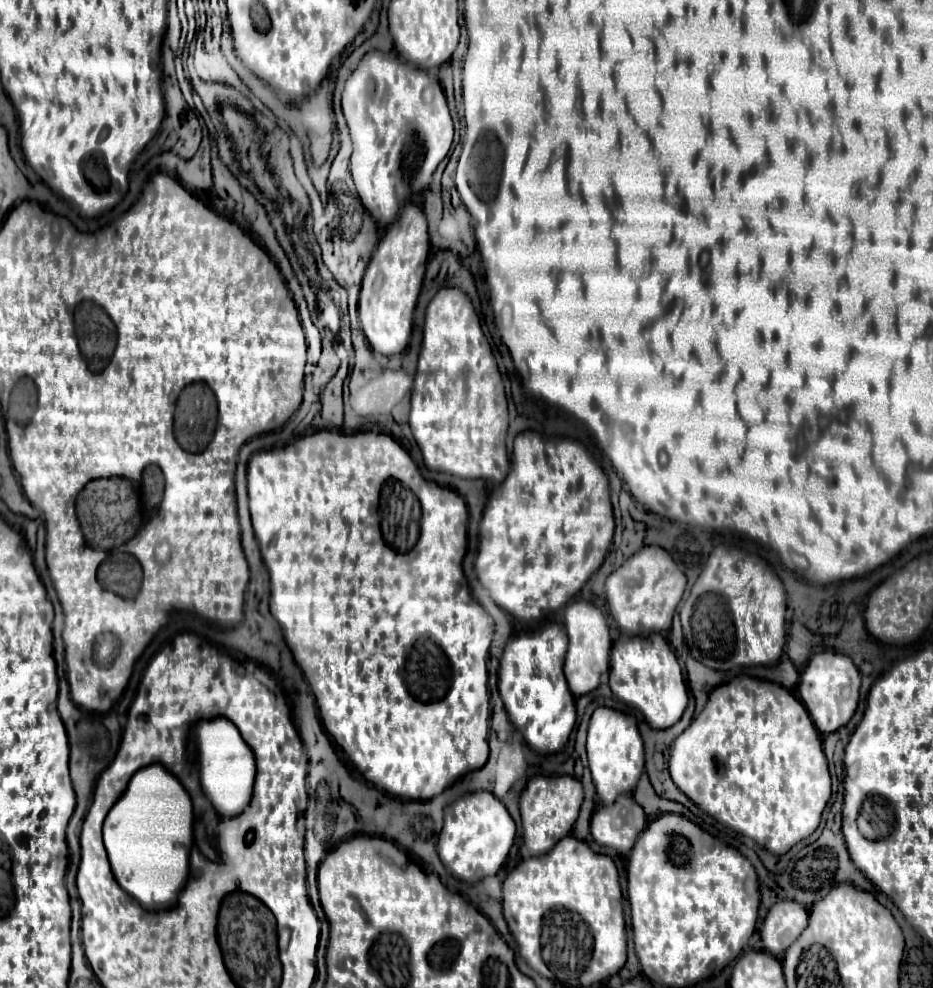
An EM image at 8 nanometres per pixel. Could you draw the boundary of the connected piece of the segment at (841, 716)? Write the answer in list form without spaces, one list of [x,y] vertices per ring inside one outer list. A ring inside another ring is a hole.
[[[823,650],[809,660],[809,664],[801,674],[799,696],[801,702],[805,702],[807,712],[821,734],[831,734],[851,720],[859,702],[859,686],[861,686],[859,670],[851,662],[851,658]]]

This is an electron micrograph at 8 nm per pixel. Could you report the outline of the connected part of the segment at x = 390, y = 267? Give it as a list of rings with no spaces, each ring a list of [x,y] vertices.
[[[407,204],[399,218],[389,226],[383,240],[377,244],[377,250],[367,266],[363,276],[361,296],[359,296],[359,324],[365,332],[369,346],[383,354],[393,356],[407,348],[413,326],[413,310],[417,306],[417,296],[421,292],[425,264],[429,256],[429,236],[425,214]]]

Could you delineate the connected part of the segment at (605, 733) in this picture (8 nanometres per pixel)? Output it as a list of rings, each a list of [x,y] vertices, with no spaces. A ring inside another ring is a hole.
[[[605,706],[597,708],[589,722],[587,758],[589,758],[593,784],[597,788],[597,796],[601,798],[603,804],[613,804],[619,794],[631,792],[637,786],[639,776],[643,774],[645,768],[643,740],[639,736],[635,718]]]

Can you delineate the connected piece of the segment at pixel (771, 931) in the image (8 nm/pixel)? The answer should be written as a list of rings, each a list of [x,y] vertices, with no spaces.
[[[783,900],[771,906],[761,928],[761,940],[769,954],[781,958],[807,926],[807,910],[797,902]]]

